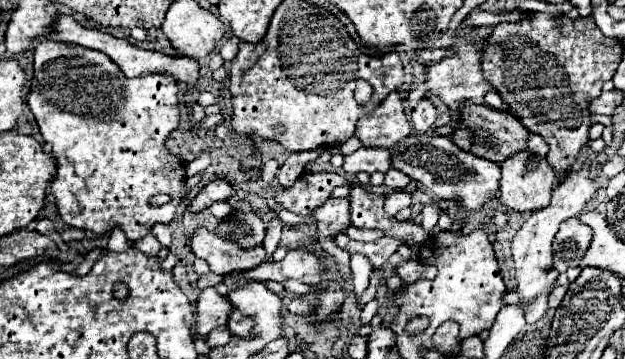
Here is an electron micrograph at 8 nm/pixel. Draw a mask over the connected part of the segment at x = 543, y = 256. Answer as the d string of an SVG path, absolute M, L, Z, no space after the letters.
M583 165L581 171L569 171L565 175L565 179L553 189L549 207L531 213L531 217L517 231L511 249L513 249L513 261L515 261L517 293L521 295L523 301L529 303L537 297L537 293L553 287L553 283L559 275L557 269L553 267L553 251L551 251L553 237L555 237L561 221L565 221L569 217L577 217L581 213L581 209L585 207L585 203L593 197L595 191L597 191L597 183L589 177L589 165Z

